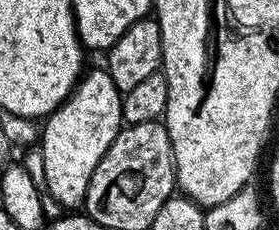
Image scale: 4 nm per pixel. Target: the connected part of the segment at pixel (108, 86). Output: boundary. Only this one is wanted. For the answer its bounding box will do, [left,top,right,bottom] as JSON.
[39,68,123,211]

